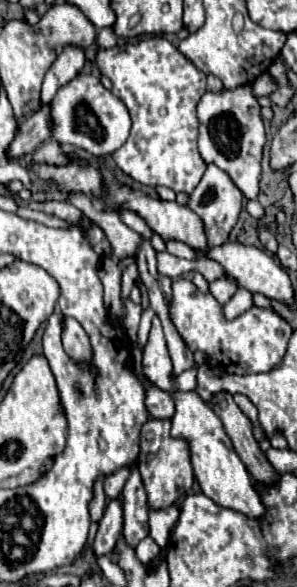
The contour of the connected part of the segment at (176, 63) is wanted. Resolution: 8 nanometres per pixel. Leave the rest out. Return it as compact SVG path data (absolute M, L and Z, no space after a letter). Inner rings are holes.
M162 36L142 38L136 44L126 44L124 50L120 46L98 48L96 64L100 72L112 80L112 94L126 104L132 116L128 140L112 152L118 168L140 184L168 186L174 192L190 194L206 170L196 146L196 104L206 92L206 74ZM160 108L168 110L166 116L160 114Z

